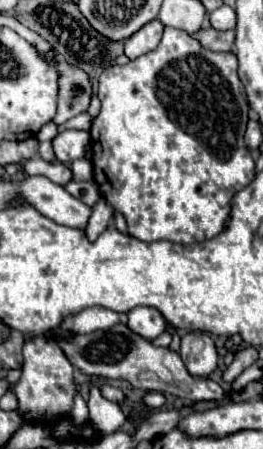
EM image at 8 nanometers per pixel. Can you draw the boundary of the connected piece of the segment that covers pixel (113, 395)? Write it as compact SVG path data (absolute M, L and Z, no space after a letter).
M103 385L101 393L103 393L103 397L105 397L105 399L109 399L109 401L113 401L113 403L119 403L119 405L127 399L127 397L125 397L125 393L123 393L121 389L111 387L111 385Z

